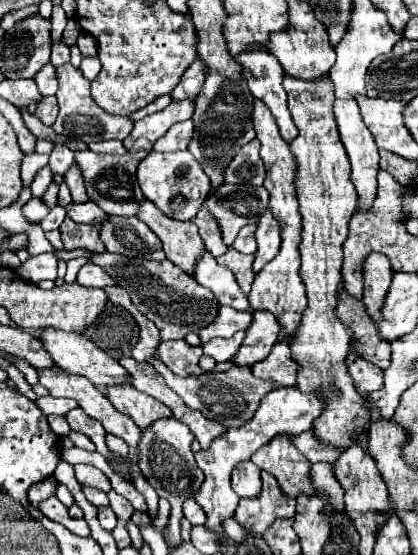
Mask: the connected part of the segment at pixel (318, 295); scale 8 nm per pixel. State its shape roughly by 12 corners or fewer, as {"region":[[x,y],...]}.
{"region":[[285,73],[309,299],[289,341],[297,387],[327,395],[323,443],[367,447],[365,399],[335,315],[357,209],[327,79]]}

